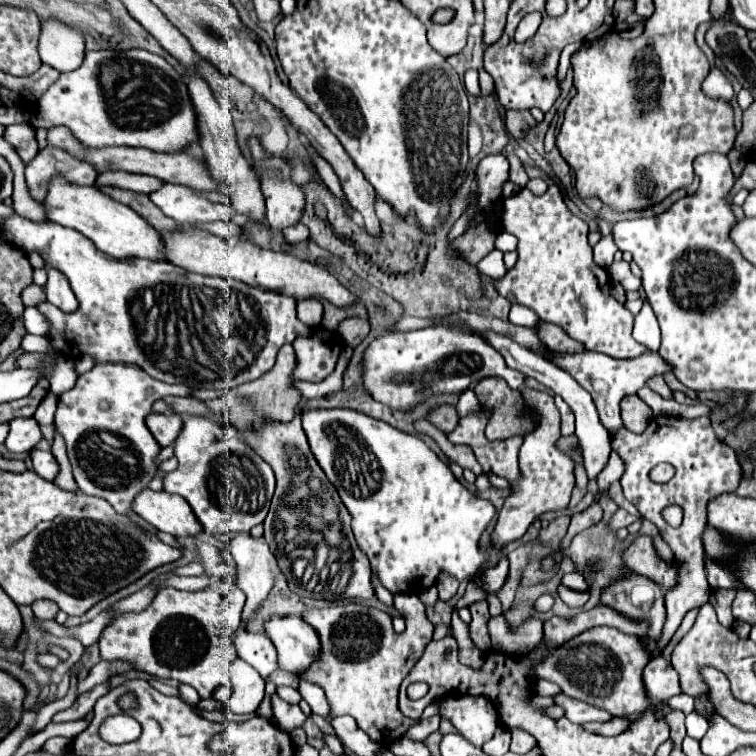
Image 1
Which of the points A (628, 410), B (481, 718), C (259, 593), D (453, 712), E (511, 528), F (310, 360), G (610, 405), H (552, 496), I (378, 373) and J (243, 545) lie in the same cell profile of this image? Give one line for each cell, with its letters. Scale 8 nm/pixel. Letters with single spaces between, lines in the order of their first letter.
A
B D
C J
E H
F
G
I

